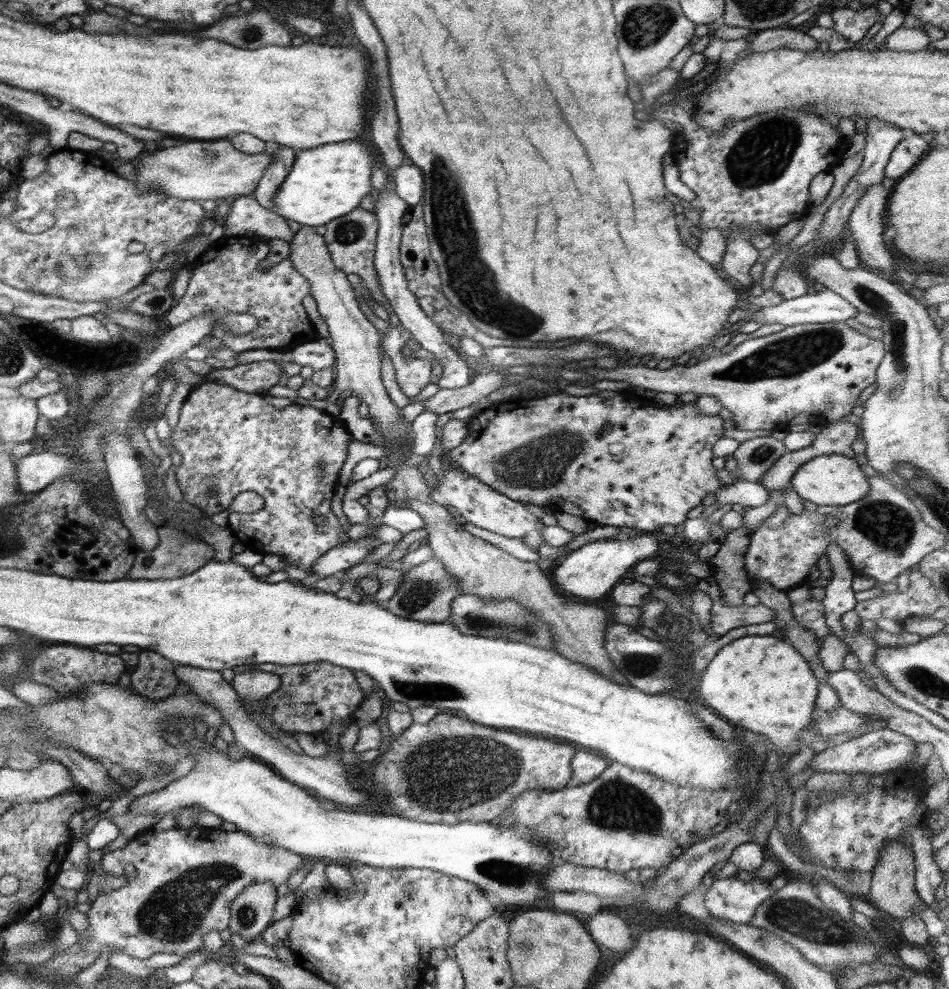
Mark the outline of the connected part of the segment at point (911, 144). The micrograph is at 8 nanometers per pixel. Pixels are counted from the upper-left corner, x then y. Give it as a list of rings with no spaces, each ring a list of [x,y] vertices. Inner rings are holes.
[[[910,136],[902,139],[891,152],[885,168],[885,177],[899,180],[912,170],[912,167],[922,160],[931,149],[921,136]]]

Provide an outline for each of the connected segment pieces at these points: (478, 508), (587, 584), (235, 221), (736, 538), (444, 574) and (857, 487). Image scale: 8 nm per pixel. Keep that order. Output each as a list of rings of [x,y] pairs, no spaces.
[[[442,456],[444,475],[439,485],[431,492],[431,499],[439,505],[454,506],[459,512],[463,522],[472,522],[478,528],[506,536],[506,538],[522,538],[525,546],[537,550],[542,544],[540,528],[544,526],[541,519],[530,513],[521,502],[516,502],[480,482],[477,478],[460,470],[459,466],[452,464],[447,457]]]
[[[636,532],[626,541],[612,538],[587,543],[569,552],[558,562],[555,569],[551,570],[554,572],[552,580],[557,588],[568,596],[588,601],[599,599],[621,581],[622,575],[628,572],[628,568],[635,566],[641,560],[653,558],[663,541],[657,533]]]
[[[253,195],[238,197],[232,207],[226,207],[227,218],[224,236],[245,236],[253,230],[269,239],[282,239],[292,246],[294,233],[287,220],[274,211],[262,208]]]
[[[746,527],[731,530],[725,537],[725,541],[719,544],[717,553],[708,561],[712,576],[723,593],[723,603],[728,606],[740,606],[743,604],[745,594],[751,592],[752,583],[748,572],[745,572],[745,552],[749,547],[752,531]]]
[[[433,556],[422,564],[410,566],[403,574],[402,582],[398,585],[390,601],[376,601],[376,603],[403,619],[441,623],[446,622],[451,615],[452,601],[460,593],[460,581],[442,566],[440,560]]]
[[[822,454],[799,466],[791,478],[792,489],[798,496],[817,506],[842,506],[860,500],[870,492],[870,483],[855,458],[842,454]]]

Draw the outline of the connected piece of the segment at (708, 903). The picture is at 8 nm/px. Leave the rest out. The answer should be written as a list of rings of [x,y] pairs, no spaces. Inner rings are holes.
[[[735,875],[714,879],[706,892],[704,904],[711,916],[730,922],[750,923],[758,905],[775,892],[766,879],[744,882]]]

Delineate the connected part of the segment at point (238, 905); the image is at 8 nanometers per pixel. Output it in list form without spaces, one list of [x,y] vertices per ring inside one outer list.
[[[271,882],[249,884],[232,903],[231,932],[240,934],[248,943],[260,939],[270,926],[277,899],[276,886]]]

